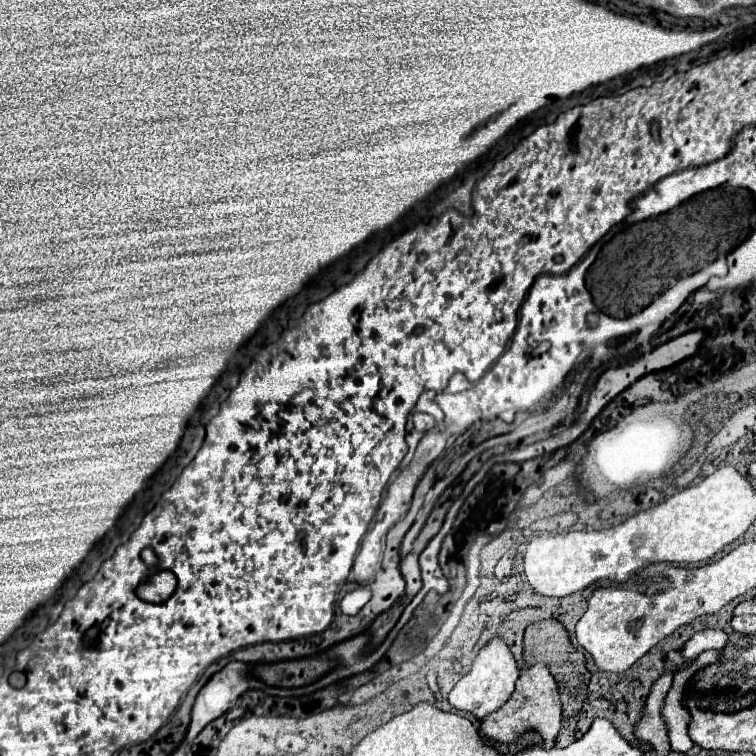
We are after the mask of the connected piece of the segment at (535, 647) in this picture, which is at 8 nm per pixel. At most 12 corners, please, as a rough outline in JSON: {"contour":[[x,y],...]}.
{"contour":[[555,619],[525,629],[523,659],[543,661],[563,705],[555,747],[575,741],[589,671]]}

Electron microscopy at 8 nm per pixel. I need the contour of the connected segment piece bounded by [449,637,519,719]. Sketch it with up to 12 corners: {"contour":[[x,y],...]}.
{"contour":[[495,637],[451,689],[449,703],[477,719],[501,709],[519,667]]}

